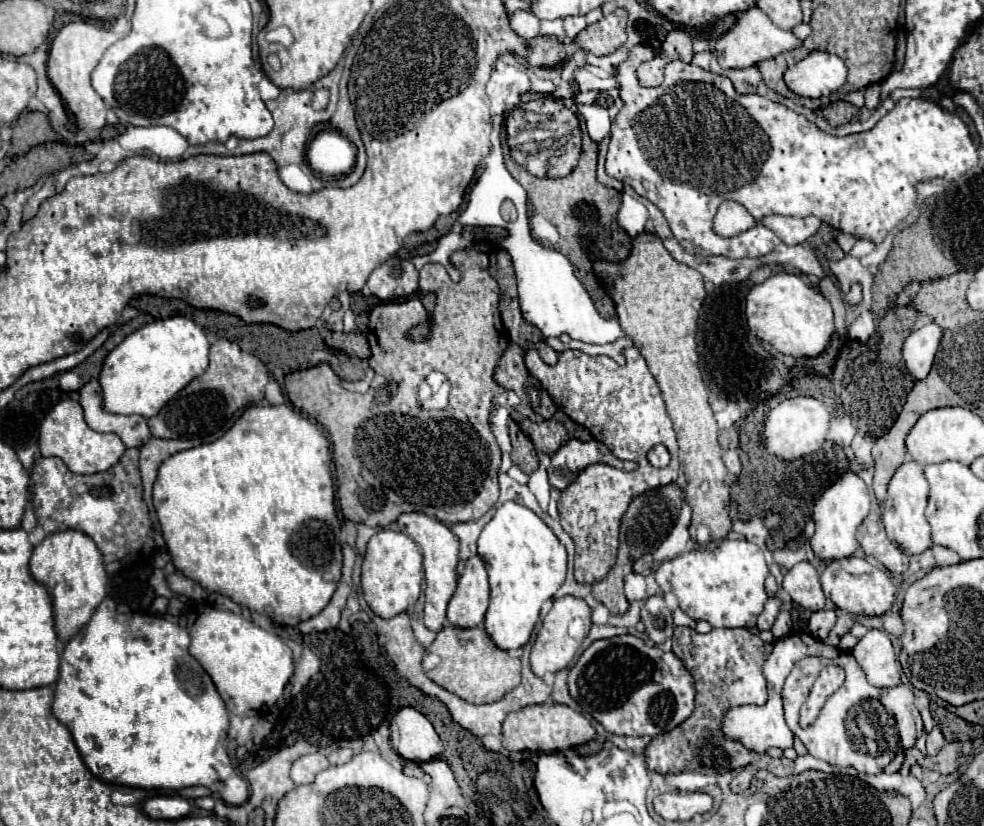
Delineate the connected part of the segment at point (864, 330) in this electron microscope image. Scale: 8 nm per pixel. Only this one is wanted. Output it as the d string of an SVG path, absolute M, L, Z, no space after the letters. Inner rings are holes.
M861 313L849 327L849 337L859 341L859 343L867 343L871 339L871 335L875 333L875 323L871 313Z

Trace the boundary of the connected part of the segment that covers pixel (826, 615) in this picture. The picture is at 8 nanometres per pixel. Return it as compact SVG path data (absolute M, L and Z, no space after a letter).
M835 609L815 611L815 613L811 613L811 617L809 617L809 633L811 633L815 639L825 641L827 635L829 635L829 631L833 629L835 621L837 621Z

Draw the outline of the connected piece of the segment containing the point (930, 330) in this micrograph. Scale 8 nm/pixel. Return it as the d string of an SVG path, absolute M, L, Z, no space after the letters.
M931 321L927 325L923 325L921 329L913 331L903 345L903 359L907 369L917 377L917 379L925 379L929 375L929 369L933 365L935 353L939 349L943 337L943 329Z

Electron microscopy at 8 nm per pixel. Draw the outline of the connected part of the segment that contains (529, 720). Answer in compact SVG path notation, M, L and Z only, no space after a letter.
M543 703L543 705L529 705L519 711L511 711L503 721L503 745L509 751L565 751L569 747L583 745L595 737L595 729L579 711L557 705L557 703Z

